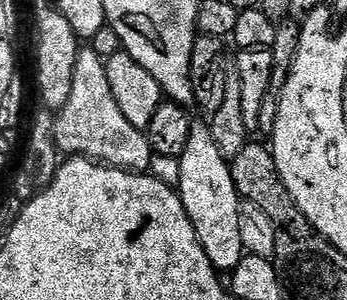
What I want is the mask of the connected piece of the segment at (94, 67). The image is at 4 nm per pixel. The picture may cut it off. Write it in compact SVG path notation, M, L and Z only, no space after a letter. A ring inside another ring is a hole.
M89 46L80 47L77 54L77 66L73 66L73 90L69 90L69 102L58 109L55 116L55 137L60 153L67 158L94 160L97 164L105 164L113 168L124 168L126 172L146 173L151 166L153 155L151 144L147 141L144 129L132 126L125 113L117 107L113 98L113 90L109 86L109 74L105 74L107 62L101 59Z

